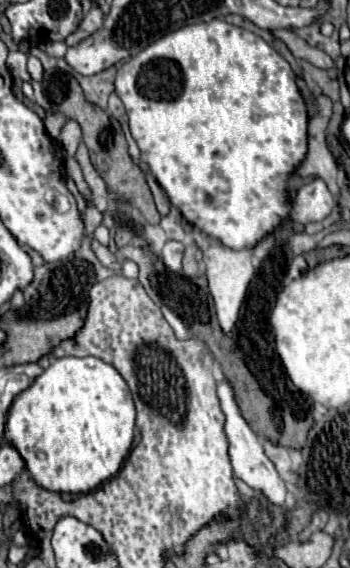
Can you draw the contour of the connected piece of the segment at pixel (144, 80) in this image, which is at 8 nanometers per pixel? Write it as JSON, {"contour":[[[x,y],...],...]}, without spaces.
{"contour":[[[225,20],[169,32],[117,70],[115,92],[129,114],[141,160],[189,224],[233,250],[257,246],[289,220],[287,180],[305,158],[309,122],[307,106],[293,78],[291,66],[261,36]]]}

